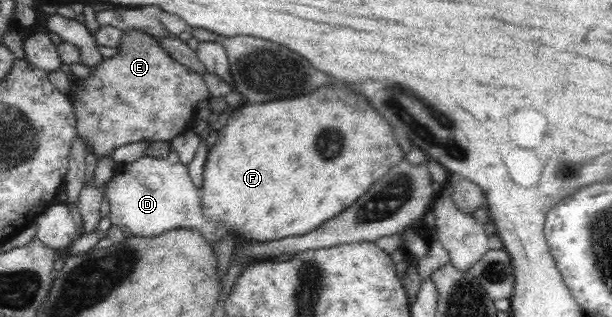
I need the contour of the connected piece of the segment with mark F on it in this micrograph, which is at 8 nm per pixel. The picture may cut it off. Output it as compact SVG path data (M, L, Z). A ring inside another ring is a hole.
M342 82L328 86L328 90L316 90L310 98L302 96L266 104L243 102L218 131L218 136L205 160L202 188L199 188L201 213L204 218L234 228L247 242L265 243L312 232L322 222L352 206L376 179L405 158L388 121Z

